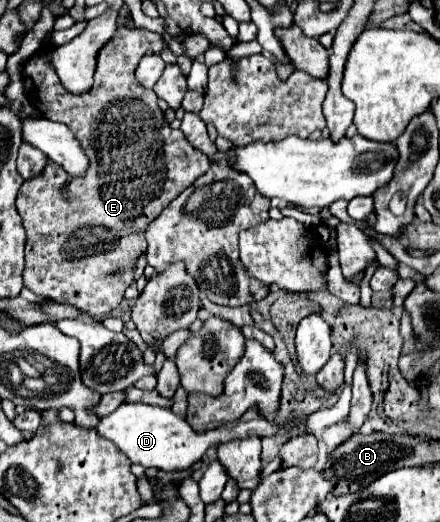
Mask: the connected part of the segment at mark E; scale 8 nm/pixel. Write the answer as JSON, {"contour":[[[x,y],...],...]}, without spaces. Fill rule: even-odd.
{"contour":[[[118,26],[114,36],[102,46],[96,58],[94,86],[86,94],[70,94],[62,88],[58,74],[50,62],[54,46],[44,46],[44,50],[34,52],[22,66],[24,88],[28,92],[30,104],[50,120],[66,124],[80,146],[84,148],[90,164],[82,180],[58,180],[58,176],[46,176],[46,168],[40,176],[34,176],[22,184],[18,190],[16,208],[24,220],[26,228],[26,268],[24,286],[38,296],[50,298],[60,304],[72,304],[86,310],[90,316],[104,318],[110,314],[124,298],[124,290],[134,282],[132,266],[136,258],[146,250],[146,222],[154,214],[162,212],[180,192],[184,192],[198,176],[210,168],[208,156],[194,148],[182,130],[170,128],[164,112],[158,108],[154,92],[146,90],[134,78],[134,68],[146,52],[160,52],[164,42],[160,34],[144,28]],[[68,182],[70,198],[64,200],[58,188]]]}

